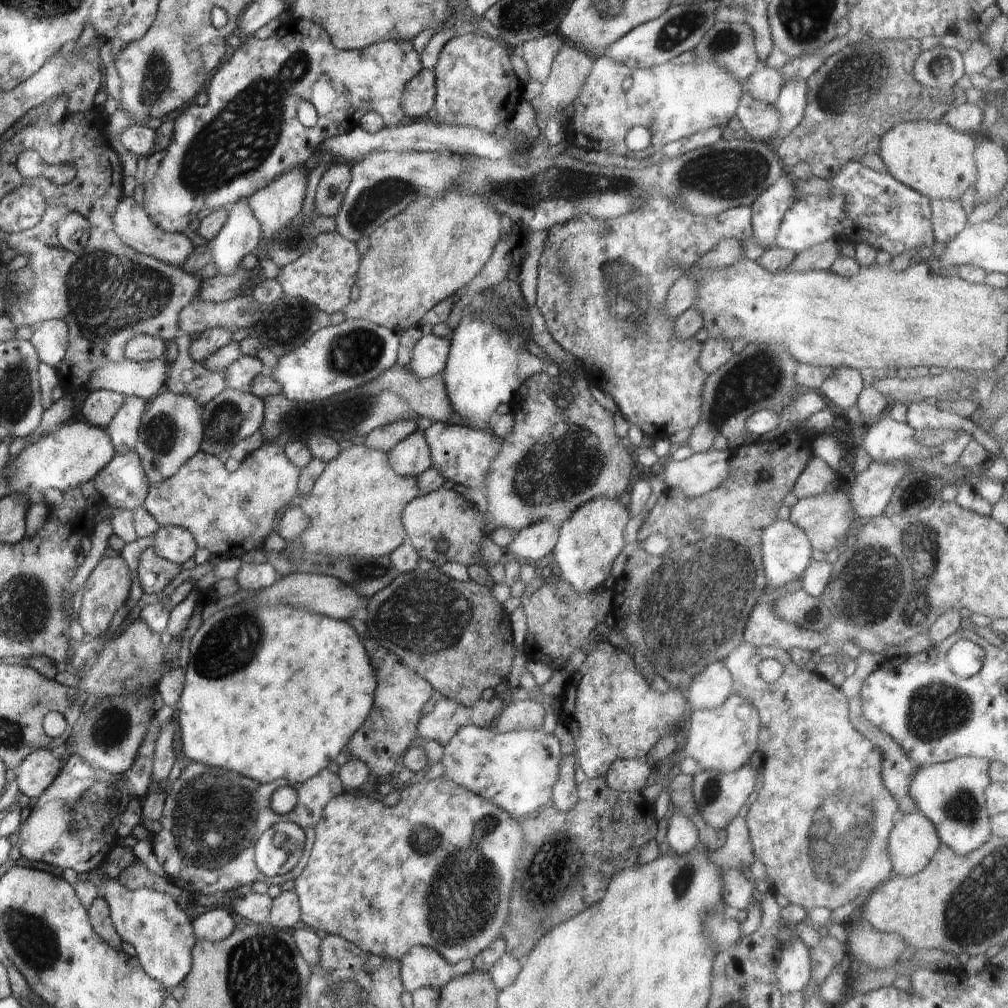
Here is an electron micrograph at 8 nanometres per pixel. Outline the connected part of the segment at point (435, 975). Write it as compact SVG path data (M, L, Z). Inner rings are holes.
M414 946L400 960L401 981L410 993L423 988L441 988L453 979L451 964L434 949Z

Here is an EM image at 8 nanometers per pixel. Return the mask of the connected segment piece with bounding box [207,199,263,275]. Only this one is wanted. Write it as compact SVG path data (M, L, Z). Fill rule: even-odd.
M247 199L237 200L228 208L224 226L207 242L220 273L233 273L244 256L256 252L263 240L260 223Z

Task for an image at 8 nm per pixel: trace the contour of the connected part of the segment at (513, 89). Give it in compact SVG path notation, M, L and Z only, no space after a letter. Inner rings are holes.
M479 32L468 33L450 39L441 50L435 67L436 121L452 126L474 127L487 133L503 122L510 122L515 107L523 100L522 83L512 70L509 48L496 36L488 37Z

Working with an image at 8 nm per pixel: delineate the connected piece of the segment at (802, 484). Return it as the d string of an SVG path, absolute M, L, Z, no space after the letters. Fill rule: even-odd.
M812 454L792 487L791 493L799 499L820 494L831 488L830 484L837 476L837 471L832 469L824 459Z

